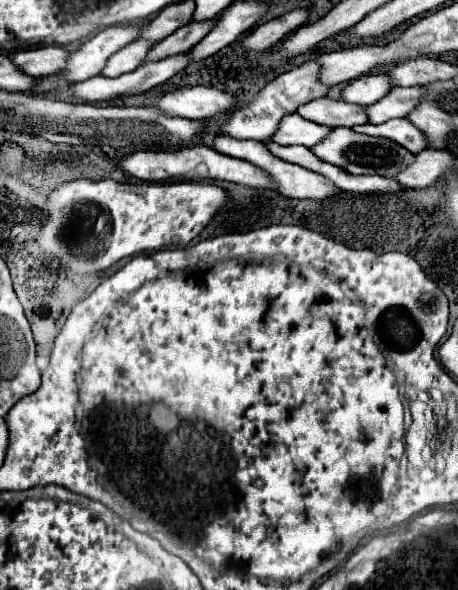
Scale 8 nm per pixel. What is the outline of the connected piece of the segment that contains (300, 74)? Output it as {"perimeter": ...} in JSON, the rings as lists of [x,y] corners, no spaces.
{"perimeter":[[[306,61],[306,63],[298,65],[298,67],[294,67],[292,71],[286,71],[282,75],[278,75],[274,81],[270,81],[258,93],[258,97],[256,97],[254,103],[240,105],[230,115],[230,119],[222,127],[222,133],[230,135],[234,139],[254,139],[254,141],[264,141],[264,139],[272,137],[284,115],[294,113],[300,105],[306,105],[306,103],[310,103],[314,99],[320,99],[320,97],[326,97],[326,93],[328,93],[330,87],[320,83],[318,73],[320,73],[318,61]]]}

